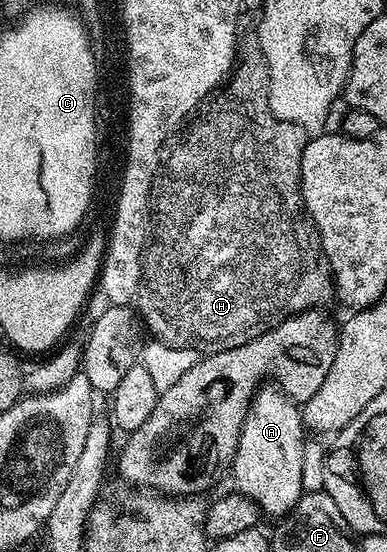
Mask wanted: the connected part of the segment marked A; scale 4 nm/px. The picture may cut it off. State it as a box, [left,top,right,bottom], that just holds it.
[230,386,305,518]

